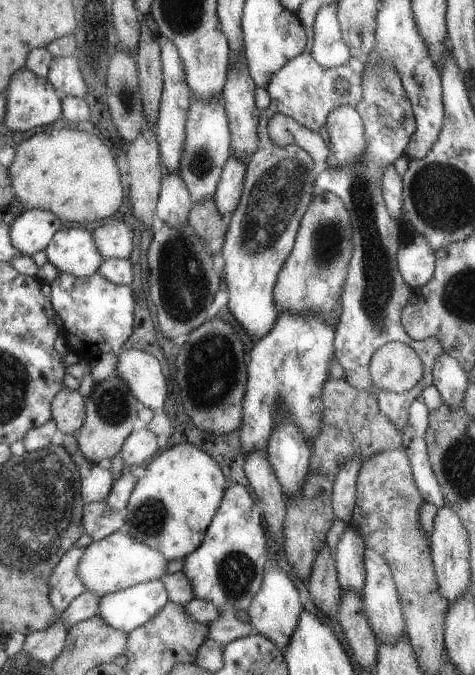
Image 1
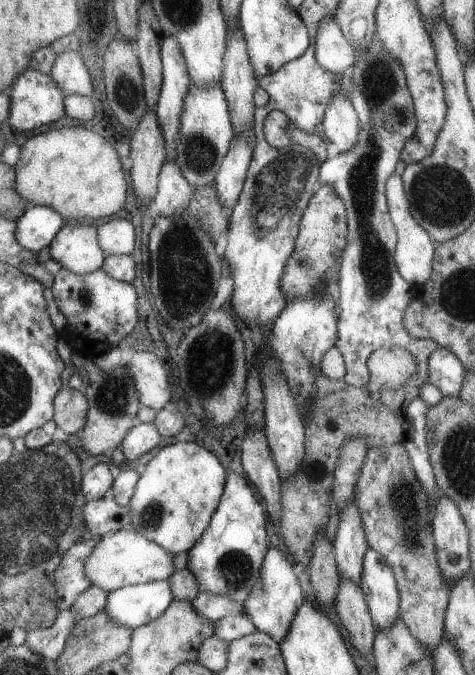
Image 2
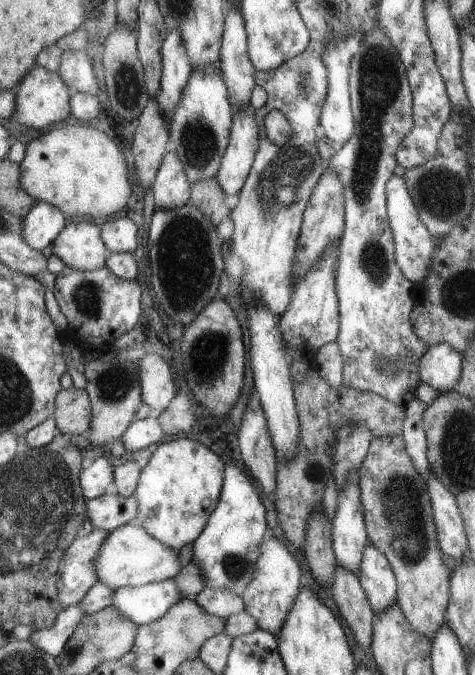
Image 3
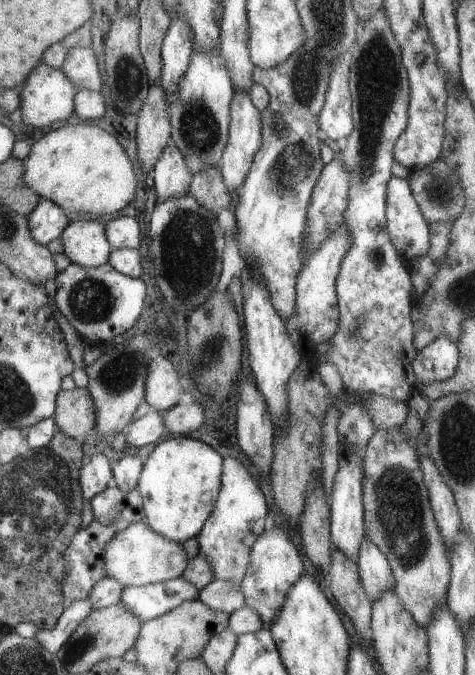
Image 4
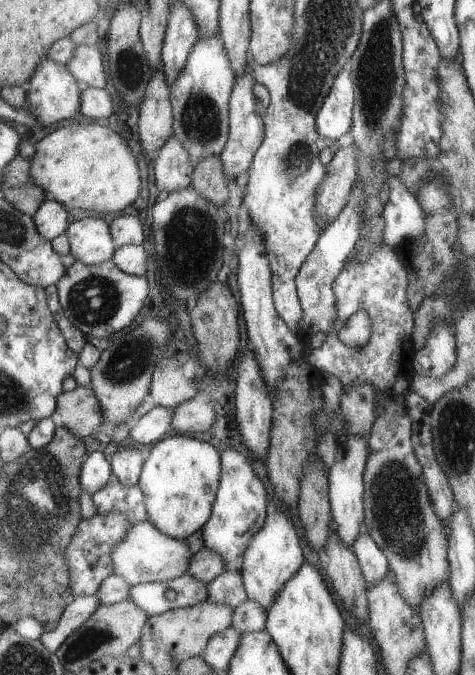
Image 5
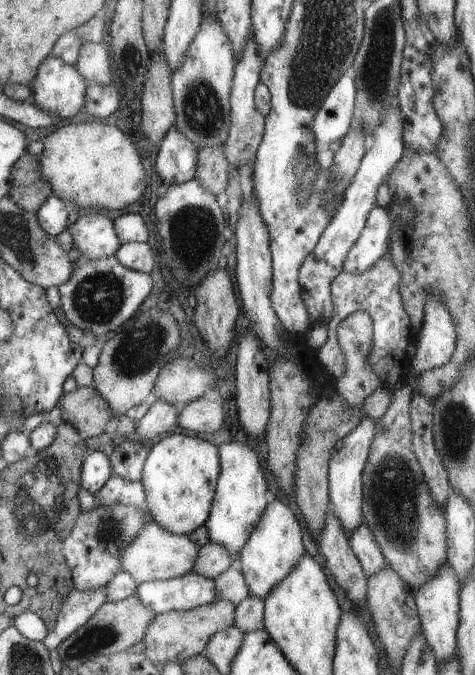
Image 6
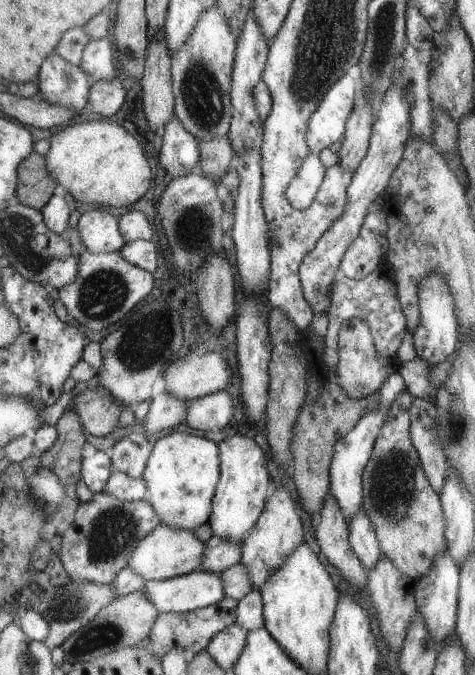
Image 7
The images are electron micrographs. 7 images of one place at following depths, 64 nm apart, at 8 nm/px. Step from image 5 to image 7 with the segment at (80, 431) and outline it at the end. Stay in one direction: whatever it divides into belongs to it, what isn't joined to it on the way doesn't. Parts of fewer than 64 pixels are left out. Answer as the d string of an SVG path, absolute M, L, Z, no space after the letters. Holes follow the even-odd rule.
M103 386L85 388L79 396L73 396L69 410L77 410L87 436L107 436L115 430L121 414L119 402Z

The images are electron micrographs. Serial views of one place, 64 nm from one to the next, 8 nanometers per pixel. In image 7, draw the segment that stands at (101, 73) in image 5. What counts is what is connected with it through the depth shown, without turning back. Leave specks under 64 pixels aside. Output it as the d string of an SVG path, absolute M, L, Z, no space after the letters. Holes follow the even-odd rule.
M111 36L101 40L89 40L83 48L79 68L83 68L83 72L91 76L91 82L113 80L115 76L119 76L117 50Z

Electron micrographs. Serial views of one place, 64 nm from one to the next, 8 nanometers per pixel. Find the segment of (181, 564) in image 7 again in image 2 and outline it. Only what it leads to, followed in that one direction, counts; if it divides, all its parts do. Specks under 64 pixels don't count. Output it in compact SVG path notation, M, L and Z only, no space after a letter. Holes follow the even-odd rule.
M119 528L117 532L111 532L111 534L103 534L85 562L85 574L91 586L97 586L107 594L125 586L163 582L173 572L175 572L173 556L167 550L163 550L155 542L149 542L137 530L125 530L125 528Z

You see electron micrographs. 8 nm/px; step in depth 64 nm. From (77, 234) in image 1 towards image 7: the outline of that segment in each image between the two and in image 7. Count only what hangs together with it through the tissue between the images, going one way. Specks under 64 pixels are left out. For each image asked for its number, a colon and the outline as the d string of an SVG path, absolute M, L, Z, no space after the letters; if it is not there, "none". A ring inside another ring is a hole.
2: M65 222L65 226L51 240L49 254L61 268L87 276L103 268L107 254L99 244L99 230L93 226L81 226L77 222Z
3: M89 222L67 224L53 240L53 254L61 258L67 268L79 272L99 270L111 256L103 244L101 226Z
4: M101 220L71 222L63 228L59 238L63 242L63 254L71 260L71 264L91 270L109 262L111 244L107 240L105 224Z
5: M81 218L77 222L71 220L63 234L69 238L69 254L87 266L111 260L111 256L117 250L115 240L111 236L111 228L103 220L95 218Z
6: M97 212L81 218L71 218L71 224L67 228L73 236L73 246L81 252L81 256L89 260L111 258L121 246L115 224Z
7: M91 210L81 216L75 216L73 228L77 228L79 232L83 250L91 254L119 252L125 244L123 234L119 230L119 218L107 212Z

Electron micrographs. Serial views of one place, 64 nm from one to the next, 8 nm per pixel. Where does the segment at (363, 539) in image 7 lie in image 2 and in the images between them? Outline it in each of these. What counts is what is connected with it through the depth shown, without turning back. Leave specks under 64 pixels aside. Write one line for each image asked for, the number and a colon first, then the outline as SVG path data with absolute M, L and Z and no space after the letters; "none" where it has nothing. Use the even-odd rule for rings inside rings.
2: M369 548L363 556L363 578L361 578L359 584L361 584L361 590L365 592L365 602L367 602L367 608L371 612L371 618L373 618L373 624L375 624L377 632L387 632L399 620L399 612L401 612L401 608L399 608L399 588L397 588L391 566L373 548Z
3: M369 544L365 548L361 568L357 574L371 604L373 616L383 614L391 608L391 604L397 602L397 580L393 568L375 546Z
4: M367 538L359 546L357 566L359 566L359 576L361 576L361 582L363 582L363 588L365 588L371 602L379 600L383 596L383 592L387 592L395 586L393 584L395 576L391 572L387 558Z
5: M363 528L359 538L355 540L355 544L351 546L351 552L357 556L359 564L363 566L363 576L367 580L367 590L375 584L379 584L385 576L389 576L389 564L385 554L377 548L377 544L373 542L373 538L369 536L369 532Z
6: M363 522L353 534L351 534L351 548L355 556L363 562L363 572L367 574L367 580L385 568L387 560L381 554L381 548L375 542L375 536L371 534L369 526Z

